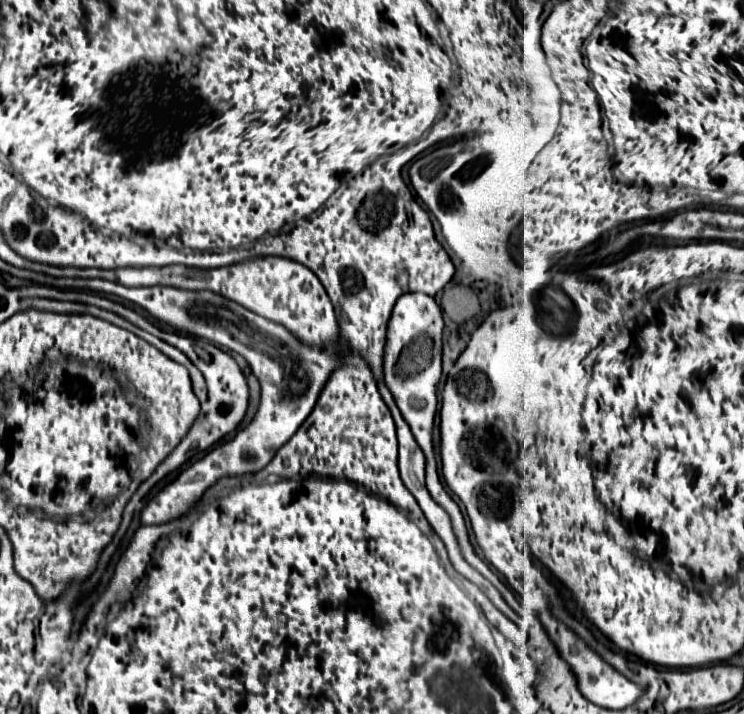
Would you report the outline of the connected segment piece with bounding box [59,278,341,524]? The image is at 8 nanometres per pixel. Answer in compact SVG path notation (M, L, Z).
M63 278L63 282L59 282L59 288L71 288L71 290L91 290L91 292L105 292L105 294L117 294L125 300L135 302L137 306L145 308L149 314L158 320L164 321L173 328L181 330L181 332L195 336L199 334L199 338L211 338L211 342L215 346L225 346L231 352L241 354L247 364L251 366L251 372L255 374L255 378L259 380L261 386L261 400L259 400L259 408L253 416L253 420L249 422L249 426L245 426L243 430L239 430L235 434L235 438L213 448L211 452L207 452L201 460L197 460L195 464L191 464L187 470L183 470L173 482L165 484L141 510L141 524L157 524L157 522L169 522L181 514L185 514L201 496L203 492L215 484L221 476L235 476L235 474L247 474L247 472L257 472L261 468L265 468L271 458L275 456L275 452L297 432L297 428L303 424L303 420L311 414L315 400L323 388L323 384L327 382L329 374L333 372L333 368L338 368L339 358L335 354L335 348L307 348L303 346L295 336L291 336L283 326L277 326L253 312L249 312L246 308L227 300L225 296L217 296L211 290L183 290L183 288L171 288L171 286L149 286L149 288L127 288L109 280L83 280L83 278Z

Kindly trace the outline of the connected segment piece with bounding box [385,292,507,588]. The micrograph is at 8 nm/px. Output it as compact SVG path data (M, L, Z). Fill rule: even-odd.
M411 292L411 294L403 294L391 314L389 320L389 330L387 330L387 352L385 352L385 380L387 386L391 388L395 402L403 414L403 418L407 418L407 424L413 430L413 436L417 440L417 444L423 448L425 456L427 456L427 490L431 492L433 500L437 504L441 504L453 522L455 528L455 536L459 540L461 552L465 556L465 560L479 570L487 580L491 580L495 584L495 588L499 586L507 586L489 566L483 558L477 556L471 540L469 540L469 532L463 520L463 514L459 510L459 506L455 504L455 500L445 492L439 474L437 474L437 460L435 460L435 444L433 444L433 422L435 422L435 412L437 412L437 384L439 384L439 320L443 320L441 308L437 306L435 298L423 292Z

